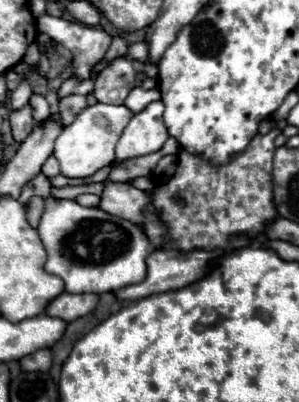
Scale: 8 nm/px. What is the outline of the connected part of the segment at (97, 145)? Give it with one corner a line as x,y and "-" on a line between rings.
96,104
84,108
76,120
62,130
62,134
54,142
54,156
60,162
60,172
68,178
90,178
100,168
110,166
114,162
114,148
122,130
130,122
134,112
124,104

